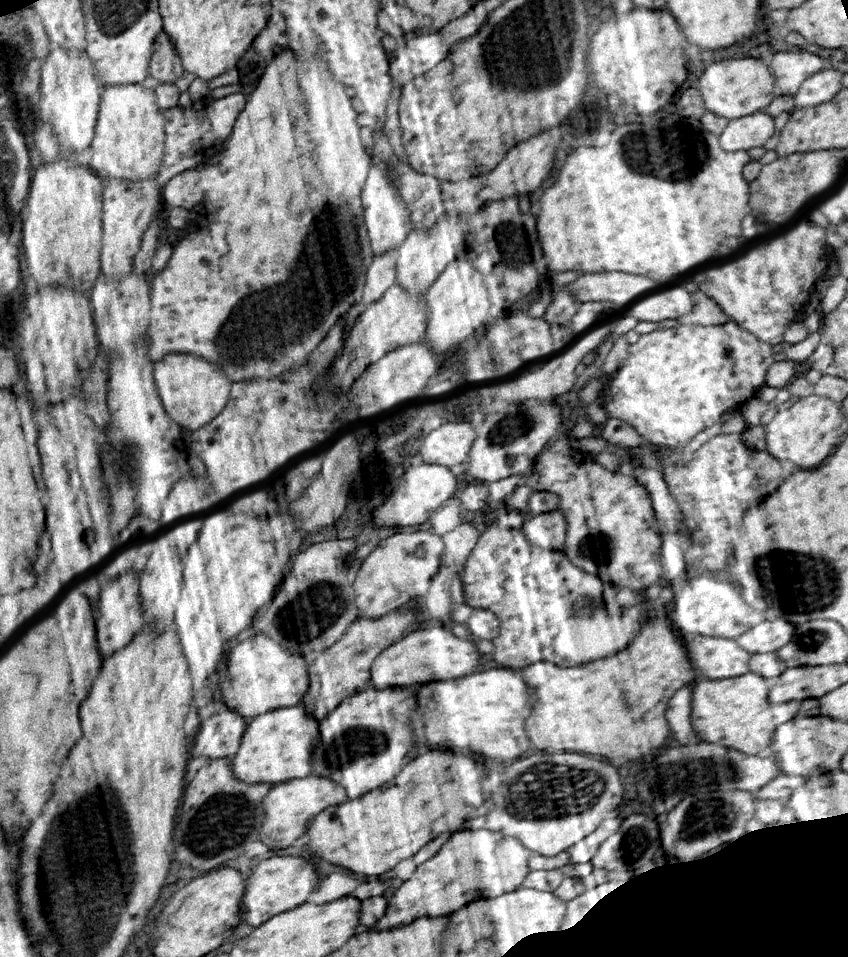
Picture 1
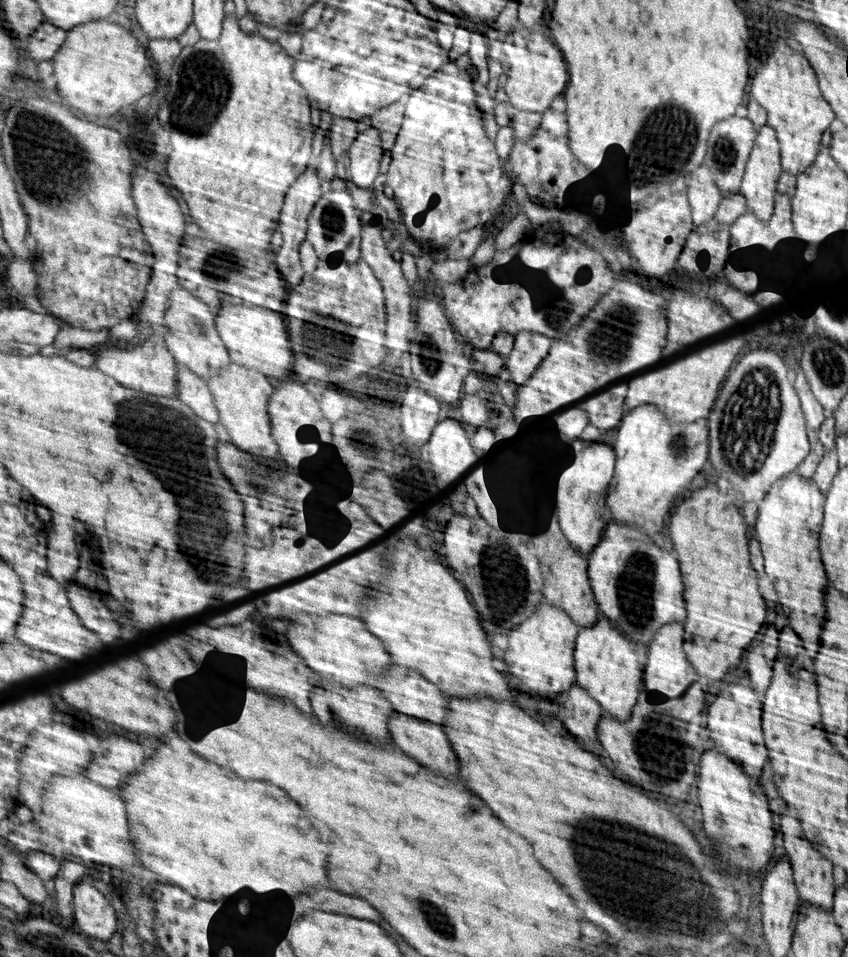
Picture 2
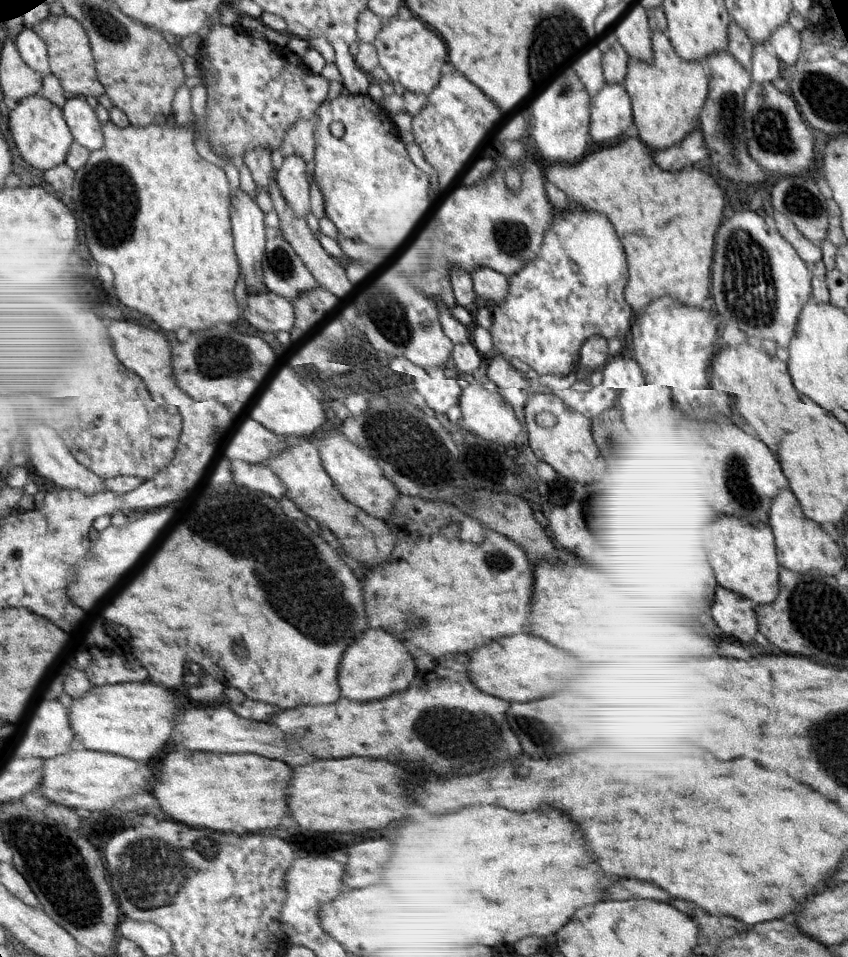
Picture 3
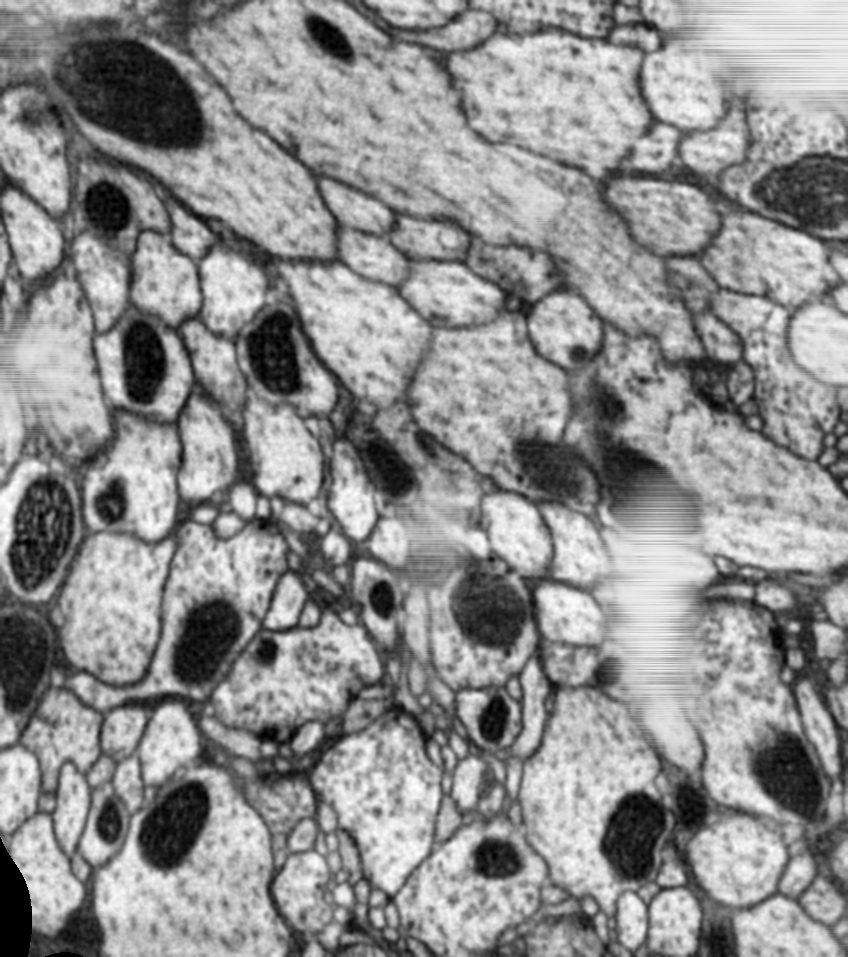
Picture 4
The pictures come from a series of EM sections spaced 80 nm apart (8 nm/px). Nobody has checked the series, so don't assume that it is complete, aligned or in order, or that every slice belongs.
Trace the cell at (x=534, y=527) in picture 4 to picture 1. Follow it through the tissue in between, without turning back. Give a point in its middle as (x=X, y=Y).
(x=386, y=389)

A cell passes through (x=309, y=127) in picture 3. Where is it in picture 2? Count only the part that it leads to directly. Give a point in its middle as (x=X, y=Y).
(x=388, y=121)

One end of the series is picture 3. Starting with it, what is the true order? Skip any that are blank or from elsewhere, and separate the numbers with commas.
3, 1, 2, 4

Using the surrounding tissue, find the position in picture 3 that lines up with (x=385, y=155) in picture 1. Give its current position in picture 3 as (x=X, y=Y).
(x=152, y=491)

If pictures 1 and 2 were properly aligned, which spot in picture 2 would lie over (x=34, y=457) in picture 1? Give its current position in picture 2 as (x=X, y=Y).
(x=232, y=773)

